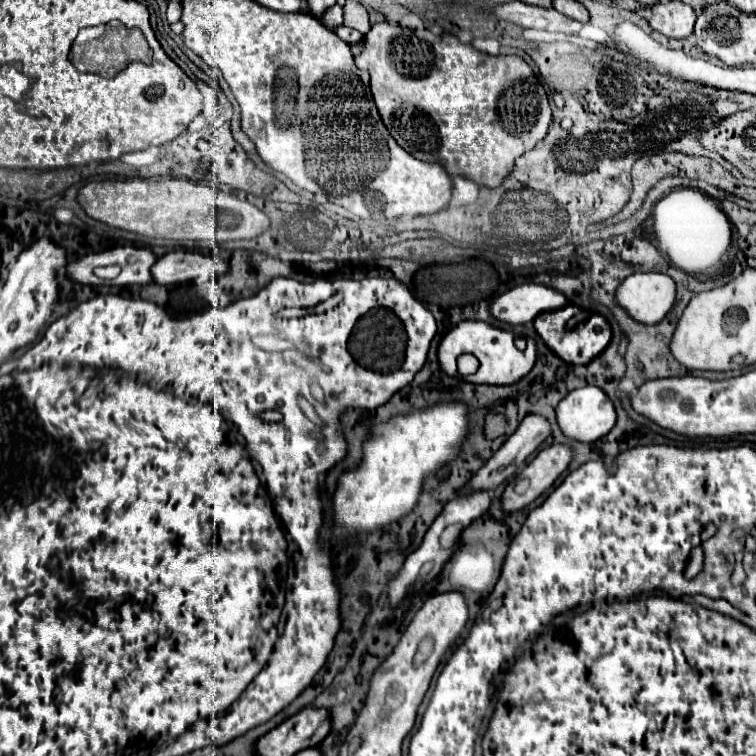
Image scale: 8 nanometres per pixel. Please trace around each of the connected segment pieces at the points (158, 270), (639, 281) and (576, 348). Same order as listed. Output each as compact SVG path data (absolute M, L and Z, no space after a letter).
M184 250L170 252L158 258L154 264L156 266L152 266L152 276L158 284L178 284L196 278L212 282L212 274L222 274L228 270L228 264L222 260Z
M640 272L628 276L616 288L614 298L632 320L652 326L660 322L672 308L676 298L676 284L666 274Z
M564 306L560 310L540 314L534 320L534 330L544 340L544 344L568 364L588 364L608 346L612 338L612 330L604 320L604 316L576 306Z

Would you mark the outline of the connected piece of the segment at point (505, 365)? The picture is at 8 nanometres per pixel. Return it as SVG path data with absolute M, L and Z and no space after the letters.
M466 320L460 322L456 328L452 328L440 342L438 346L438 364L440 370L452 378L458 378L456 372L456 358L464 352L474 354L480 360L480 368L474 376L466 378L466 382L470 384L490 384L490 386L508 386L508 384L516 384L520 378L524 378L534 362L536 362L536 346L534 340L528 340L524 350L518 350L514 344L514 334L494 328L486 322L476 322L476 320Z

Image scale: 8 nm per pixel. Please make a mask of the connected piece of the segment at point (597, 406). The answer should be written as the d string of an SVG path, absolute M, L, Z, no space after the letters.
M598 386L572 390L556 408L556 420L566 438L594 442L616 424L614 404Z

